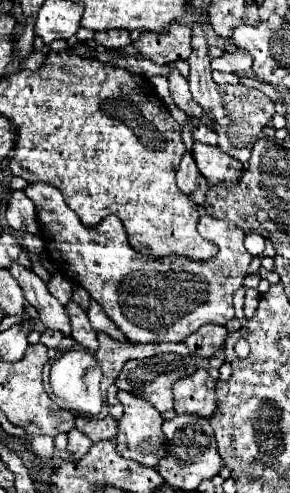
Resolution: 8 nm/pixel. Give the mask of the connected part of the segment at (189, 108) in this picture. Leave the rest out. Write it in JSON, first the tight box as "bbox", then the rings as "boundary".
{"bbox":[168,69,204,119],"boundary":[[[172,69],[170,77],[168,77],[168,83],[170,83],[170,95],[176,103],[176,107],[180,107],[186,115],[190,115],[192,119],[198,119],[204,115],[202,107],[192,99],[190,95],[190,89],[188,89],[188,81],[186,77],[180,75],[178,69]]]}

